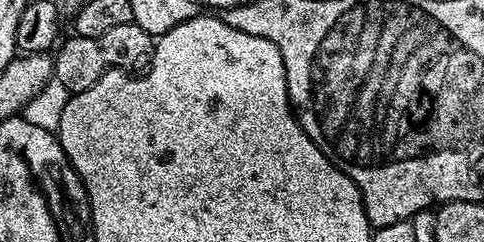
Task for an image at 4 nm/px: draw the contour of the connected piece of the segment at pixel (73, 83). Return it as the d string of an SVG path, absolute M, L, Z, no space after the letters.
M134 23L125 27L113 27L112 30L105 31L105 35L96 37L71 35L71 38L65 41L53 53L54 80L65 83L65 87L71 94L93 87L93 83L100 81L110 69L143 71L153 61L153 38L145 31L141 31L141 27Z

